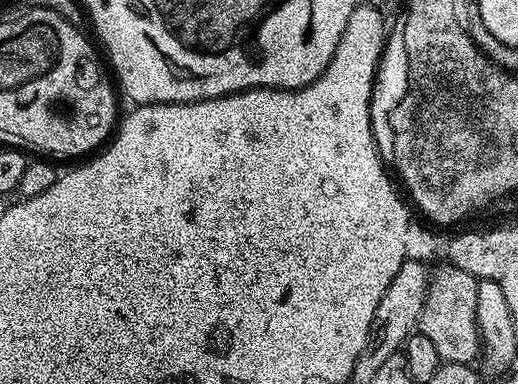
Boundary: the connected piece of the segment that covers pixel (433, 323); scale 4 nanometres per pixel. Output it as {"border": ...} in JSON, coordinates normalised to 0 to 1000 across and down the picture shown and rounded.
{"border":[[[857,693],[834,711],[822,784],[817,786],[809,841],[811,872],[820,875],[847,919],[847,932],[863,948],[911,951],[913,935],[931,924],[929,872],[921,862],[919,760],[923,727],[902,703]]]}

